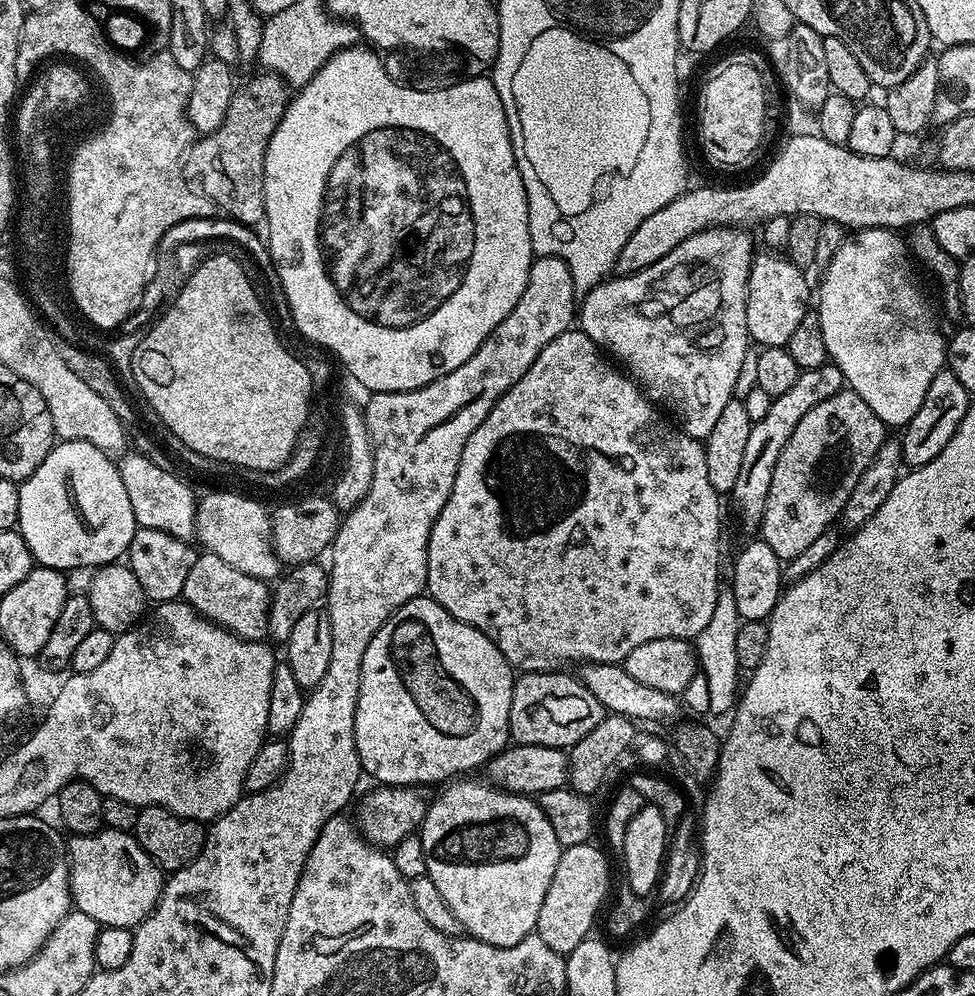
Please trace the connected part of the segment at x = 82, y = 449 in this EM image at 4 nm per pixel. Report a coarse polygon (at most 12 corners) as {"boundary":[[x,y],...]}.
{"boundary":[[60,440],[20,484],[33,561],[65,574],[127,553],[117,461]]}

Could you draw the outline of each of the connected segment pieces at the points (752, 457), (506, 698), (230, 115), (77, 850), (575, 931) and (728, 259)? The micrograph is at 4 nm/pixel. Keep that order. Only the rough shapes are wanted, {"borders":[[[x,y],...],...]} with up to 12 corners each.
{"borders":[[[829,362],[803,369],[753,423],[730,500],[760,527],[774,466],[794,426],[834,398],[844,375]],[[431,596],[370,638],[361,769],[425,786],[509,747],[514,669]],[[267,70],[189,147],[185,177],[221,213],[264,220],[266,146],[290,88]],[[132,832],[67,841],[75,911],[142,923],[165,873]],[[561,851],[535,935],[567,954],[608,896],[608,860]],[[707,228],[583,293],[578,328],[687,436],[750,337],[752,236]]]}

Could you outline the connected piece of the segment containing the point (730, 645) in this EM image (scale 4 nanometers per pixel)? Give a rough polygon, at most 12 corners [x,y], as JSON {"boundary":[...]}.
{"boundary":[[732,590],[694,641],[709,689],[709,713],[731,713],[742,669],[741,623]]}

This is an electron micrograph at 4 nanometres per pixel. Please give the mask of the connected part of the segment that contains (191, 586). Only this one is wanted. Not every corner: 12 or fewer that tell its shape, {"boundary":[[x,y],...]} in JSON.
{"boundary":[[213,552],[182,599],[244,640],[268,636],[269,585]]}

